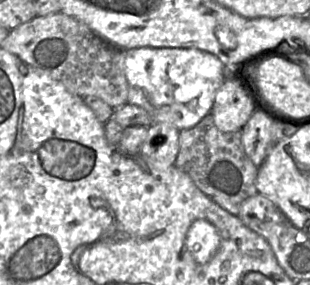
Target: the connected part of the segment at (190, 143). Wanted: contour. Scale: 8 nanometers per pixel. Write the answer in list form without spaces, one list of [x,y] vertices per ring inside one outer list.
[[[209,113],[194,127],[180,130],[179,143],[180,149],[174,165],[186,173],[200,191],[229,213],[237,216],[241,204],[258,193],[258,168],[244,150],[241,131],[220,131]]]

